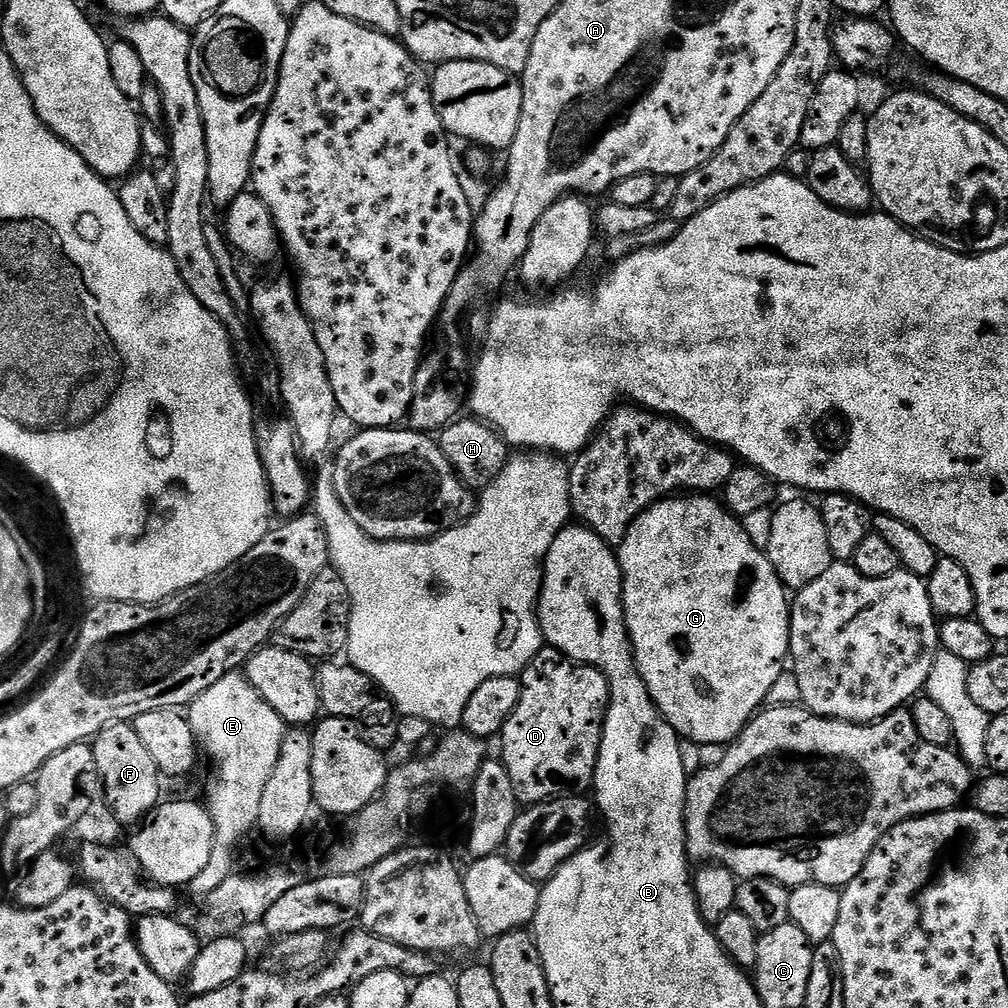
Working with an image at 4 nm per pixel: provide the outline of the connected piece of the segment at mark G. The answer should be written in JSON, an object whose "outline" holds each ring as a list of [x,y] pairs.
{"outline":[[[677,494],[667,500],[650,505],[632,523],[626,538],[618,546],[620,569],[624,575],[624,624],[628,627],[628,640],[632,644],[632,656],[636,659],[642,682],[677,736],[694,744],[723,744],[735,740],[736,735],[748,725],[748,721],[761,711],[771,687],[786,672],[789,659],[788,639],[790,638],[790,592],[778,578],[774,566],[768,560],[765,549],[754,546],[746,534],[741,517],[732,515],[719,499],[708,494]]]}

